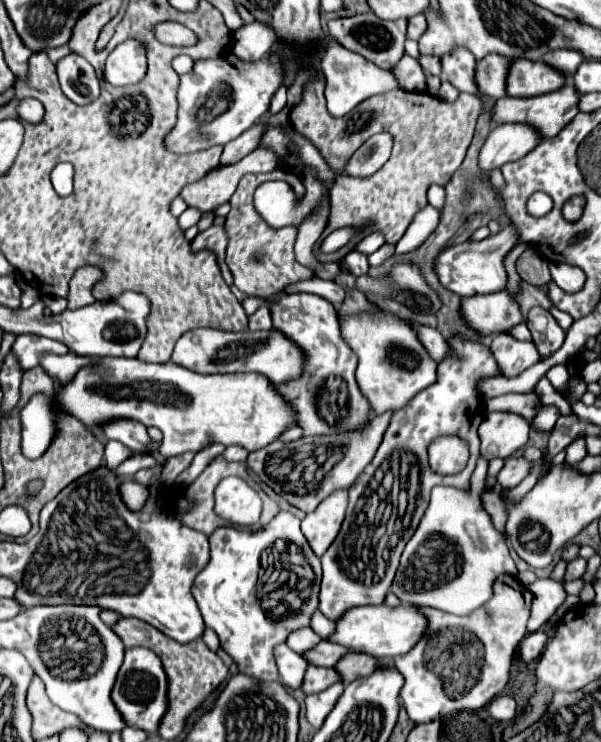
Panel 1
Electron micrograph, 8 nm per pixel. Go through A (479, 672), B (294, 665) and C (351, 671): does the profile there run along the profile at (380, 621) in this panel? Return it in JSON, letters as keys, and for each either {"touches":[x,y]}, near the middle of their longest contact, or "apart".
{"A":{"touches":[418,638]},"B":"apart","C":{"touches":[368,655]}}

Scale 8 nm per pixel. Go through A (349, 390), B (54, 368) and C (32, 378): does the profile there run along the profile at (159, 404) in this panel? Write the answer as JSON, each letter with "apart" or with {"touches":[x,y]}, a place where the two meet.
{"A":{"touches":[286,403]},"B":{"touches":[75,373]},"C":{"touches":[42,393]}}

